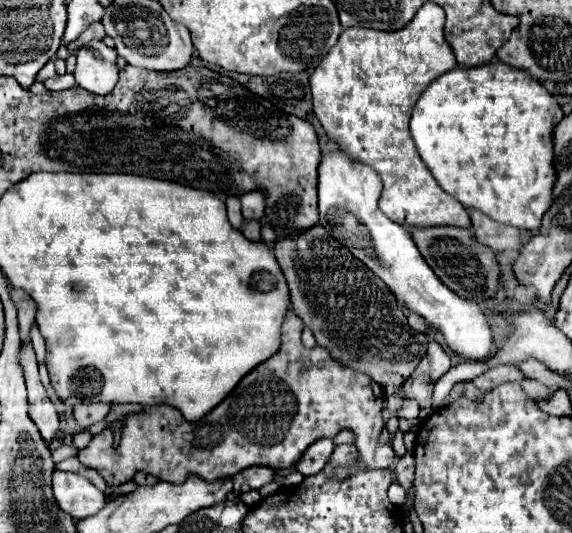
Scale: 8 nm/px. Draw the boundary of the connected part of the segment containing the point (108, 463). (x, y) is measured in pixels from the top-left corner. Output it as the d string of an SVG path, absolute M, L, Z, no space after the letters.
M292 309L286 313L282 323L282 343L276 355L254 367L234 389L232 393L210 413L206 413L202 419L190 423L182 417L182 413L170 405L152 405L142 409L140 413L128 415L122 419L122 441L118 447L112 447L112 429L104 429L102 433L94 435L90 445L78 453L78 459L90 467L96 469L108 485L122 485L132 479L136 471L144 471L148 475L154 475L164 481L184 481L188 475L196 473L204 479L212 481L218 477L236 475L246 467L264 465L272 467L276 471L290 469L298 463L300 455L306 451L306 447L318 439L324 437L336 437L342 429L352 429L356 435L356 449L360 453L360 461L366 467L384 469L390 467L396 459L392 445L378 445L378 437L382 433L382 407L384 407L384 391L376 381L372 381L368 375L342 369L334 359L326 359L326 349L314 347L306 349L300 341L302 333L302 321L292 313Z

